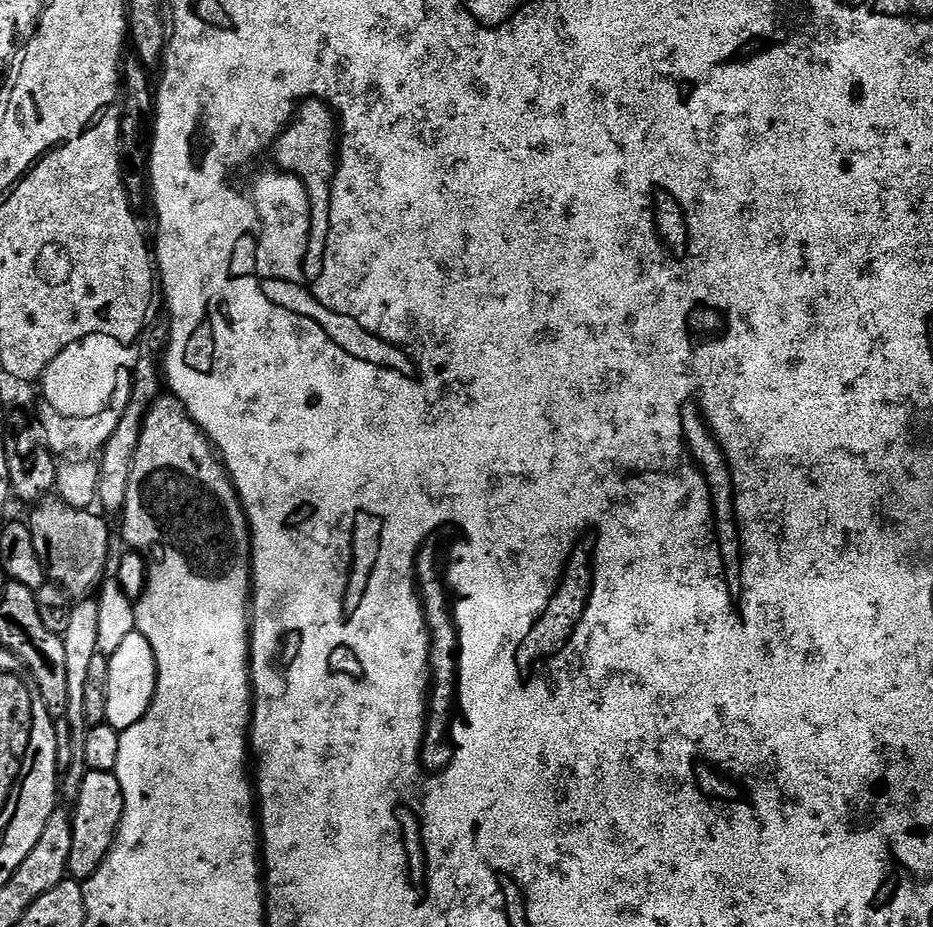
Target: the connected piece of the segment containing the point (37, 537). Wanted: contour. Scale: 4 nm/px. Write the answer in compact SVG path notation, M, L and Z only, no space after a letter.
M44 498L31 510L32 517L27 517L26 523L34 538L34 550L38 550L38 562L42 562L45 577L51 583L60 585L69 597L91 597L106 576L104 567L108 564L108 524L103 520L105 517L95 516L95 511L92 510L70 506L59 498Z

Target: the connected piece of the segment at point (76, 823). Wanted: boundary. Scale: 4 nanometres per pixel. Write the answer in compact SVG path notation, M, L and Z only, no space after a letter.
M85 771L84 780L80 783L80 792L71 809L72 833L74 846L70 850L68 876L73 880L86 881L102 866L102 862L112 849L116 840L116 831L120 828L124 813L124 795L115 772Z

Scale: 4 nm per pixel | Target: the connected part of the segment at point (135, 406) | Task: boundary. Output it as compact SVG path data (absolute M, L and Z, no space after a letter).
M144 356L134 365L134 379L132 381L132 393L129 398L129 405L126 406L125 413L122 414L121 421L115 427L109 440L105 442L104 447L98 452L98 494L96 499L99 507L104 507L105 513L116 512L123 513L126 506L126 490L130 490L130 470L134 462L134 454L138 450L138 442L142 434L144 418L149 410L152 409L152 403L162 395L162 368L152 356Z

